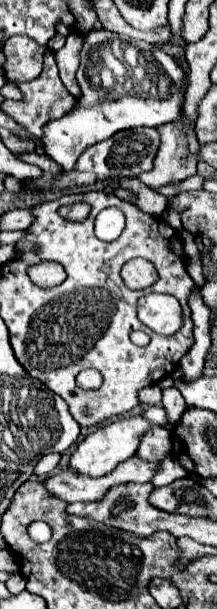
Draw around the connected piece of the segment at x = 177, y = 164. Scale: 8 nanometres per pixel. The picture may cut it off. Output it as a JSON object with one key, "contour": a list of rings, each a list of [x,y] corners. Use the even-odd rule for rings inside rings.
{"contour":[[[183,115],[175,119],[175,123],[167,123],[159,127],[161,147],[155,157],[155,167],[139,175],[139,179],[151,189],[175,185],[197,173],[199,141],[195,137],[193,127],[187,129],[179,127],[181,121]]]}

